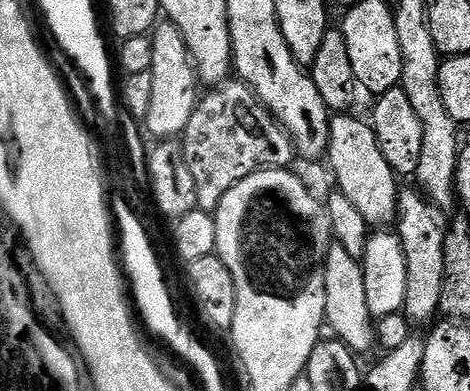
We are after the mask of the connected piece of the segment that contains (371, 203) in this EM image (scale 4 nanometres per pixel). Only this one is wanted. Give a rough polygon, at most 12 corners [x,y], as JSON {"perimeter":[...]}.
{"perimeter":[[331,119],[326,160],[368,226],[396,220],[400,182],[366,120]]}

